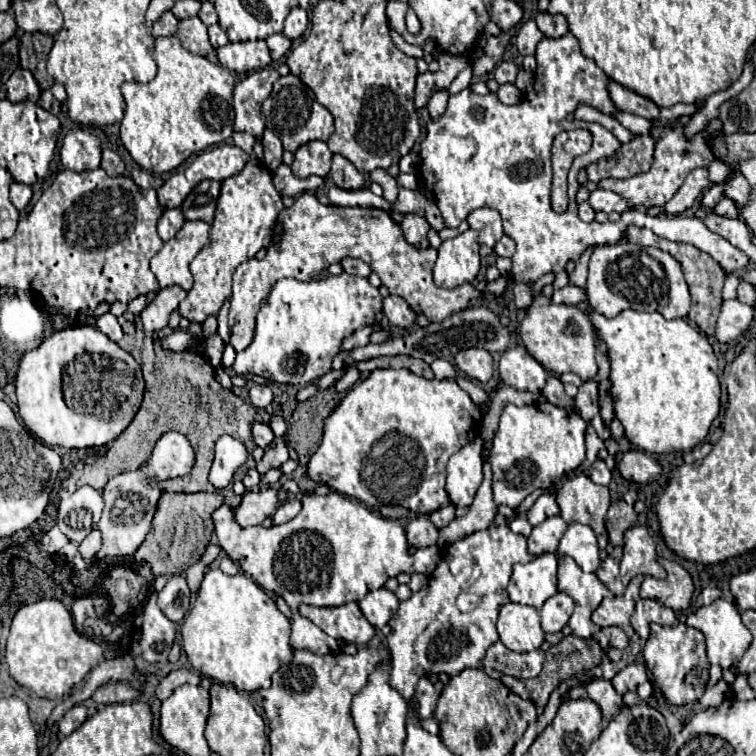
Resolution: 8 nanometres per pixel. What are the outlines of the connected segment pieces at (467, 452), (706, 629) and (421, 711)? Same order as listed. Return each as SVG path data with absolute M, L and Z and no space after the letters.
M477 437L449 459L445 491L455 507L471 505L483 481L481 447L483 447L483 439Z
M717 599L709 605L699 607L697 611L687 615L685 621L689 627L699 629L705 635L705 643L707 643L707 657L709 663L713 665L721 665L723 669L731 669L739 663L739 659L745 655L747 647L751 645L751 631L741 623L739 611L735 607L735 603L725 601L725 599Z
M421 677L419 685L417 685L417 695L415 695L415 701L413 701L413 703L417 703L415 717L419 717L419 719L433 717L437 699L439 699L439 693L435 691L433 683L429 681L429 677Z

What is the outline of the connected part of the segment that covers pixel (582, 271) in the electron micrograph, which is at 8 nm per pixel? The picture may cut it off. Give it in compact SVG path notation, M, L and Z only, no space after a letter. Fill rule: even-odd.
M587 249L587 251L581 255L581 259L579 259L575 271L569 275L569 285L577 285L577 287L585 289L585 283L587 283L587 263L589 263L589 255L591 255L591 249Z

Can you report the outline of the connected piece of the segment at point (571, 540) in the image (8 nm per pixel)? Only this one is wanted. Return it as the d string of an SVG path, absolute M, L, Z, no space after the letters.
M573 523L567 527L565 535L561 537L561 543L557 547L559 557L573 557L575 563L585 571L593 573L599 567L599 549L597 549L597 539L591 527Z

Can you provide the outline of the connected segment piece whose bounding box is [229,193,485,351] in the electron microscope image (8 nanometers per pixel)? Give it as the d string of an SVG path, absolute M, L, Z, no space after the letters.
M303 193L299 199L295 199L293 207L279 213L279 221L287 225L283 239L273 243L263 259L249 259L241 263L233 275L229 331L235 351L243 351L253 341L255 315L263 297L269 295L271 287L279 279L293 277L297 281L313 281L323 273L323 269L327 269L331 263L339 263L345 257L365 261L371 271L379 275L381 283L391 291L391 295L403 297L415 313L423 313L429 321L443 321L455 311L467 309L475 299L485 297L485 293L475 293L471 283L467 283L467 287L455 289L437 287L431 277L437 251L433 247L417 249L409 245L401 227L383 209L321 205L315 195Z

